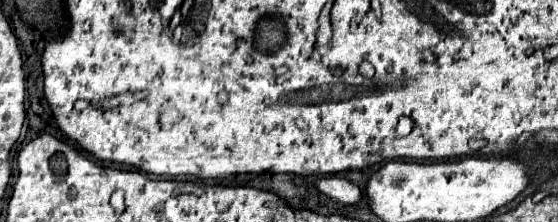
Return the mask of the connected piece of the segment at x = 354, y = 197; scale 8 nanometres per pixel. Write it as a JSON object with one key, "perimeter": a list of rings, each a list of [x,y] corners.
{"perimeter":[[[339,176],[319,178],[317,188],[319,188],[319,192],[327,194],[329,198],[333,198],[335,202],[341,202],[341,204],[357,204],[363,198],[363,192],[359,186],[355,186],[347,178],[339,178]]]}

